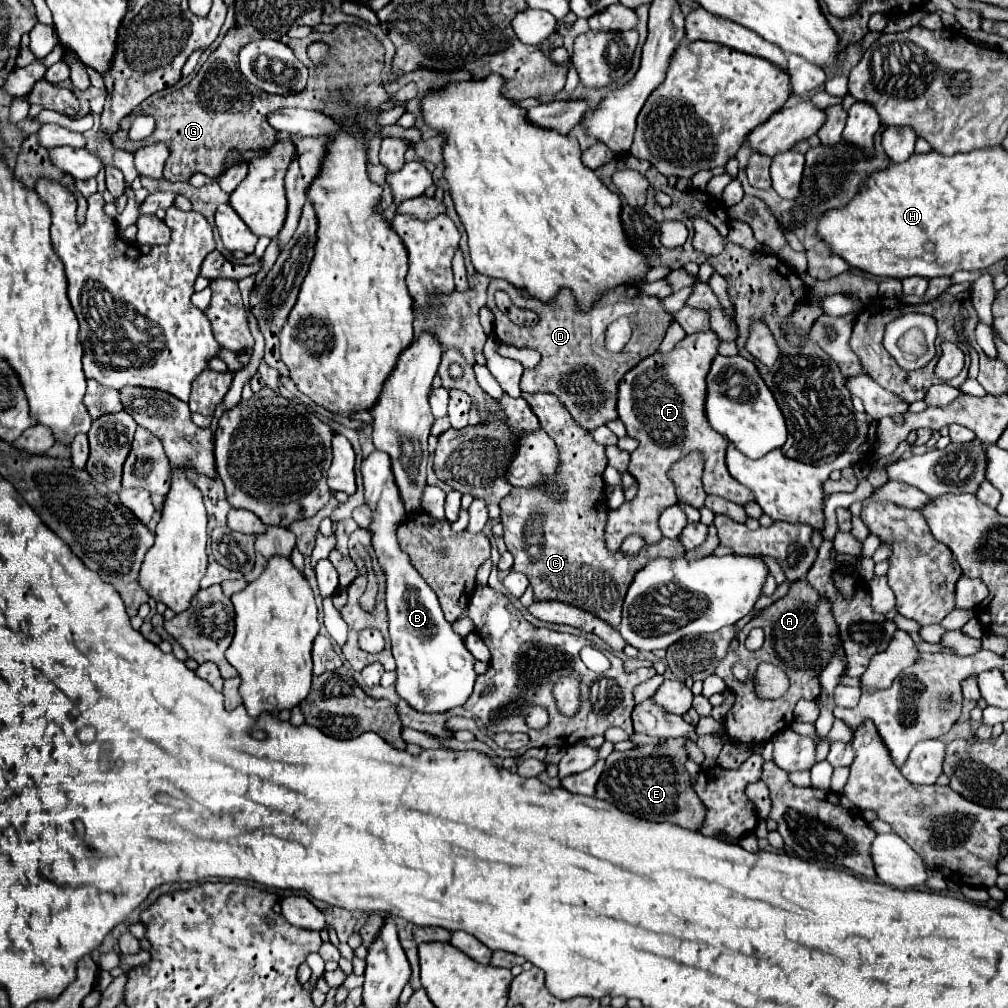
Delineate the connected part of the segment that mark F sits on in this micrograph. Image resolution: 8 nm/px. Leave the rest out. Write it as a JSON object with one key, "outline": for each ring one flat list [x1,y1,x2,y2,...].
{"outline":[[712,330,688,334,670,354,652,354,622,378,618,394,618,414,628,428,628,436,640,442,638,448,632,452,628,465,628,472,638,483,638,491,632,502,622,504,608,514,606,542,610,550,620,548,628,534,642,534,646,542,660,542,662,532,658,528,658,518,668,506,674,506,676,502,674,484,666,476,666,472,674,462,694,450,706,454,706,494,726,498,740,506,754,502,752,490,736,482,728,472,728,438,712,430,706,418,706,376,712,366,712,358,718,356,718,348,720,338]]}

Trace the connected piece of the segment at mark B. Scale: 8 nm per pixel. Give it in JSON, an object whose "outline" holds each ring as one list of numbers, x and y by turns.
{"outline":[[374,450,362,462,362,476,366,504,374,512,368,530,372,532,372,544,386,574,390,640,394,660,398,664,396,692,418,712,442,714,452,708,464,706,474,690,474,682,478,676,474,672,476,658,472,658,472,654,468,652,464,638,452,630,450,622,446,622,434,590,420,578,420,574,416,574,414,566,410,566,410,558,402,550,398,550,396,526,400,526,400,522,404,520,404,502,392,476,390,456,386,452]]}

